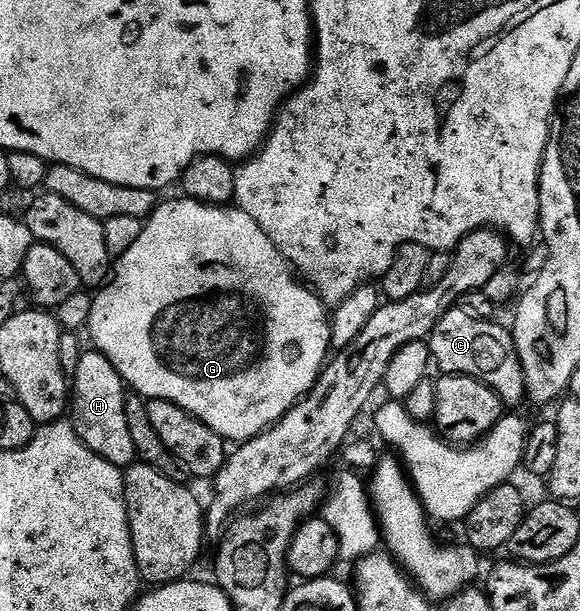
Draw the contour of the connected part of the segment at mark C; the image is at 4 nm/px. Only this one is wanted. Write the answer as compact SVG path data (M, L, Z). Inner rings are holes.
M464 309L444 313L428 340L430 354L439 372L448 375L467 375L488 385L502 398L507 408L518 407L527 402L526 378L520 365L514 336L498 324L498 321L476 320Z

